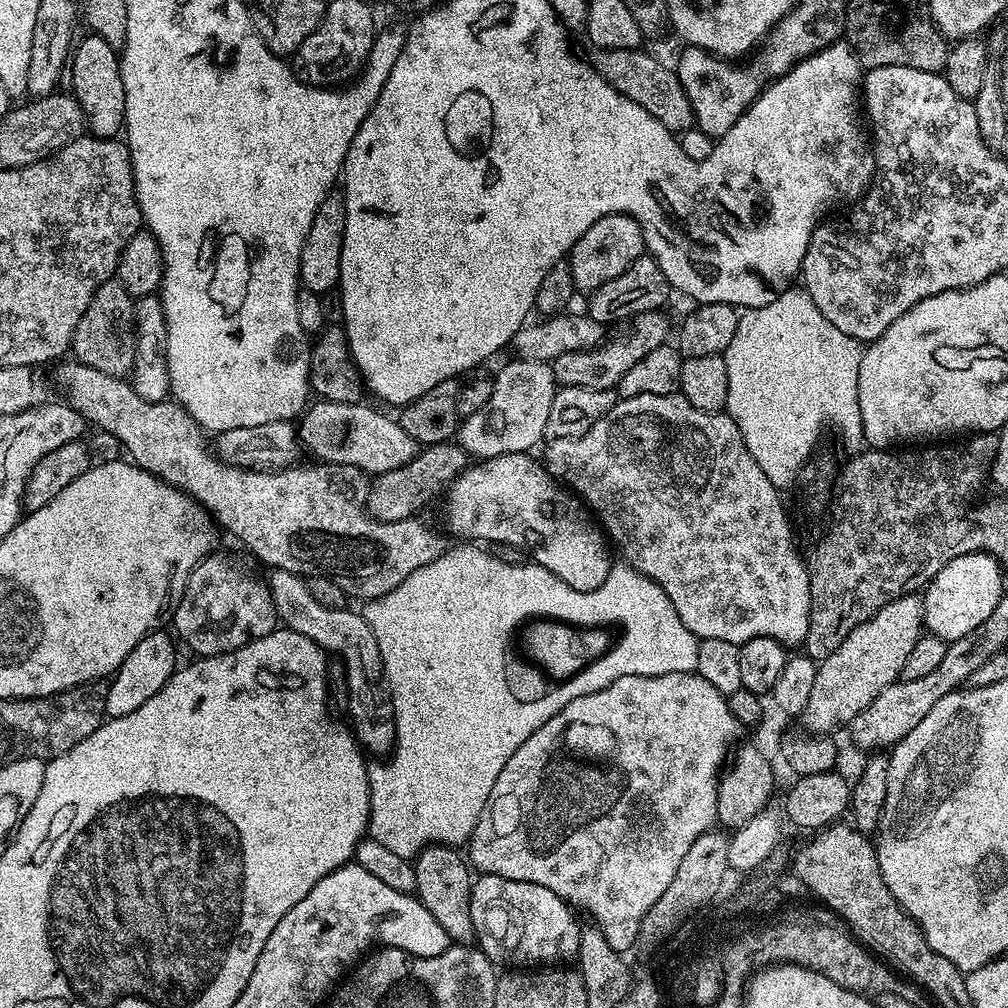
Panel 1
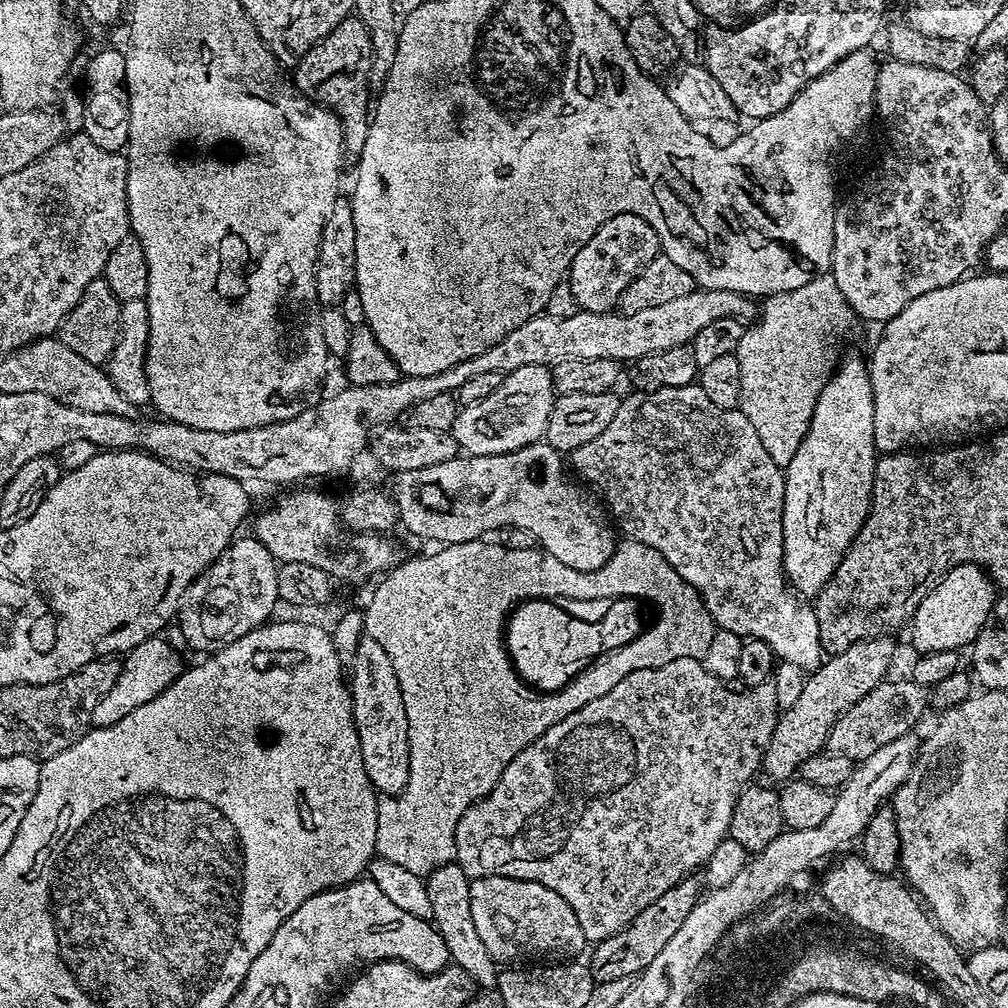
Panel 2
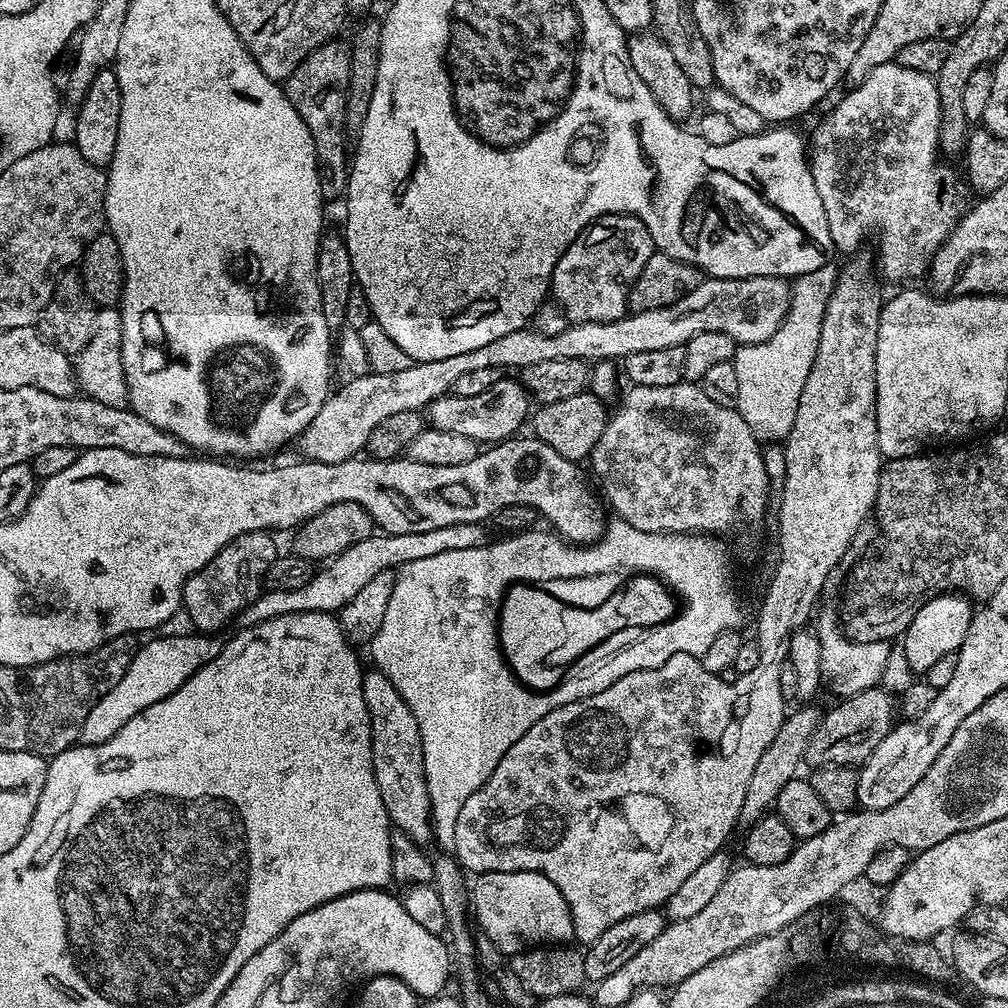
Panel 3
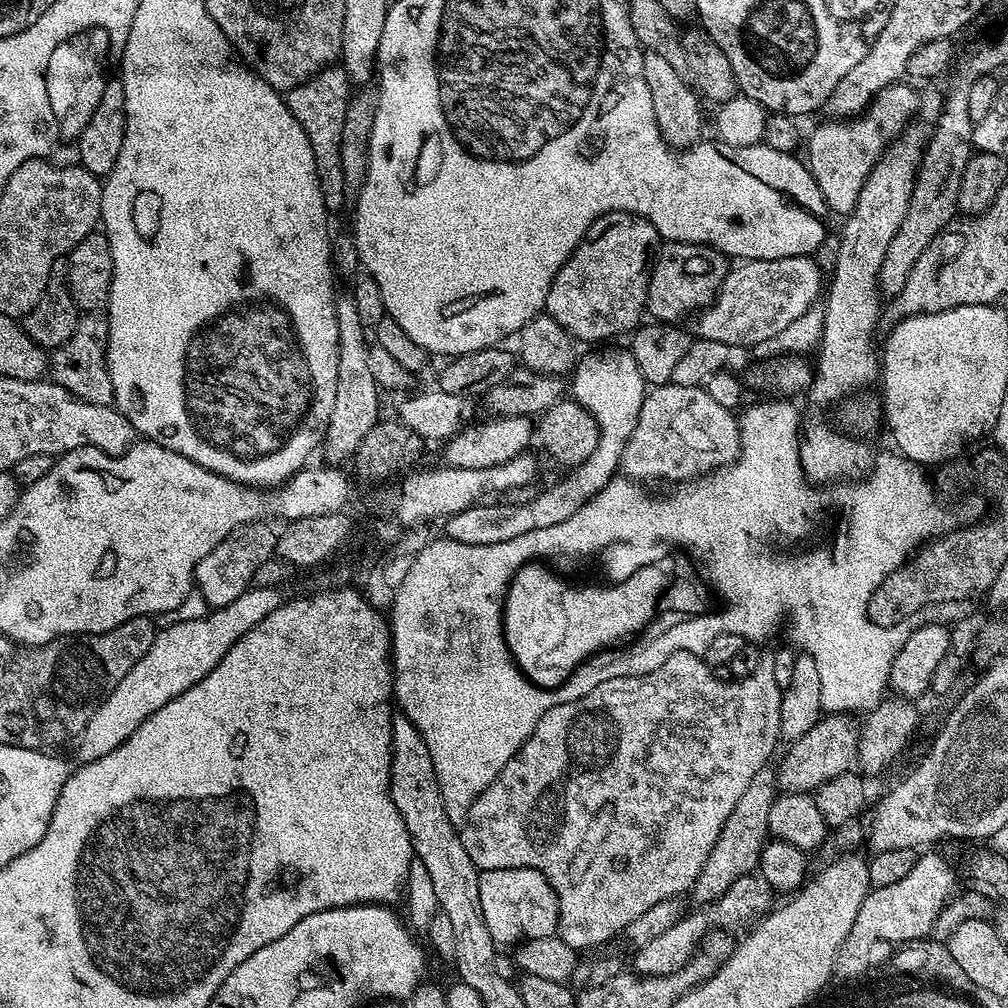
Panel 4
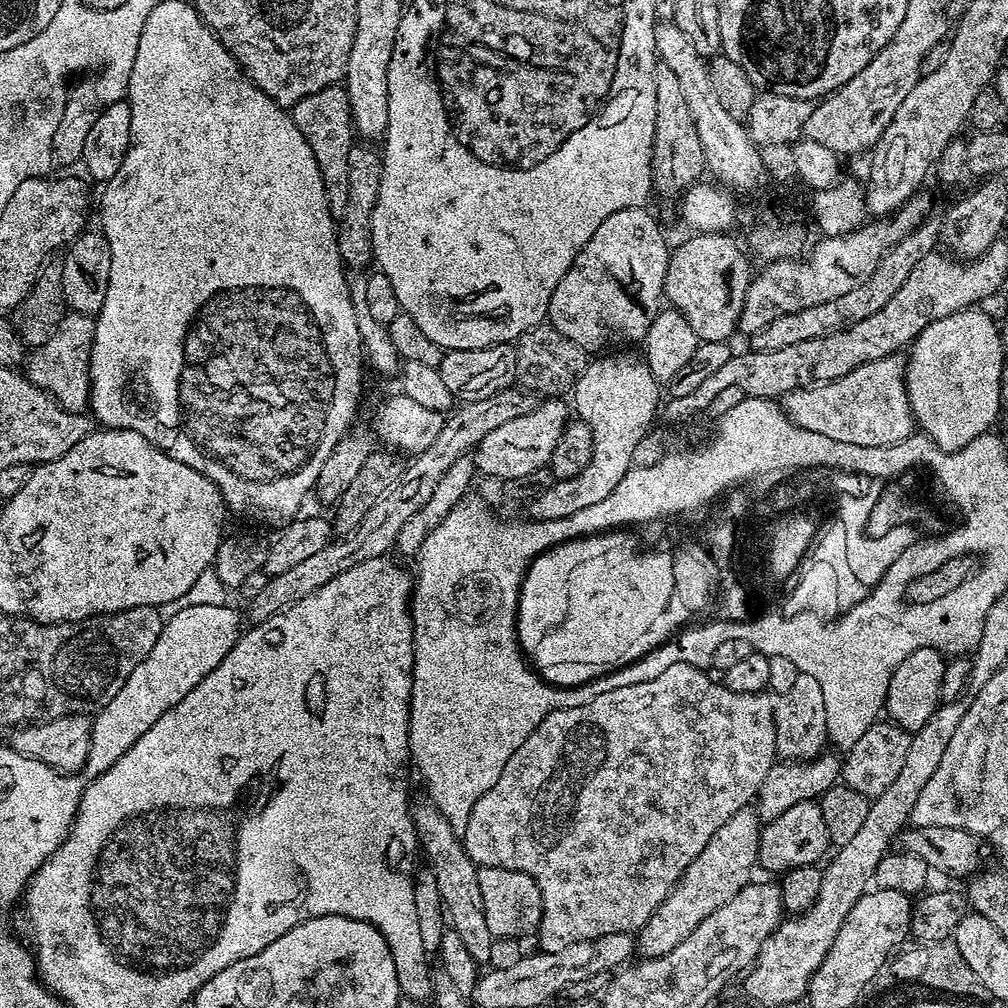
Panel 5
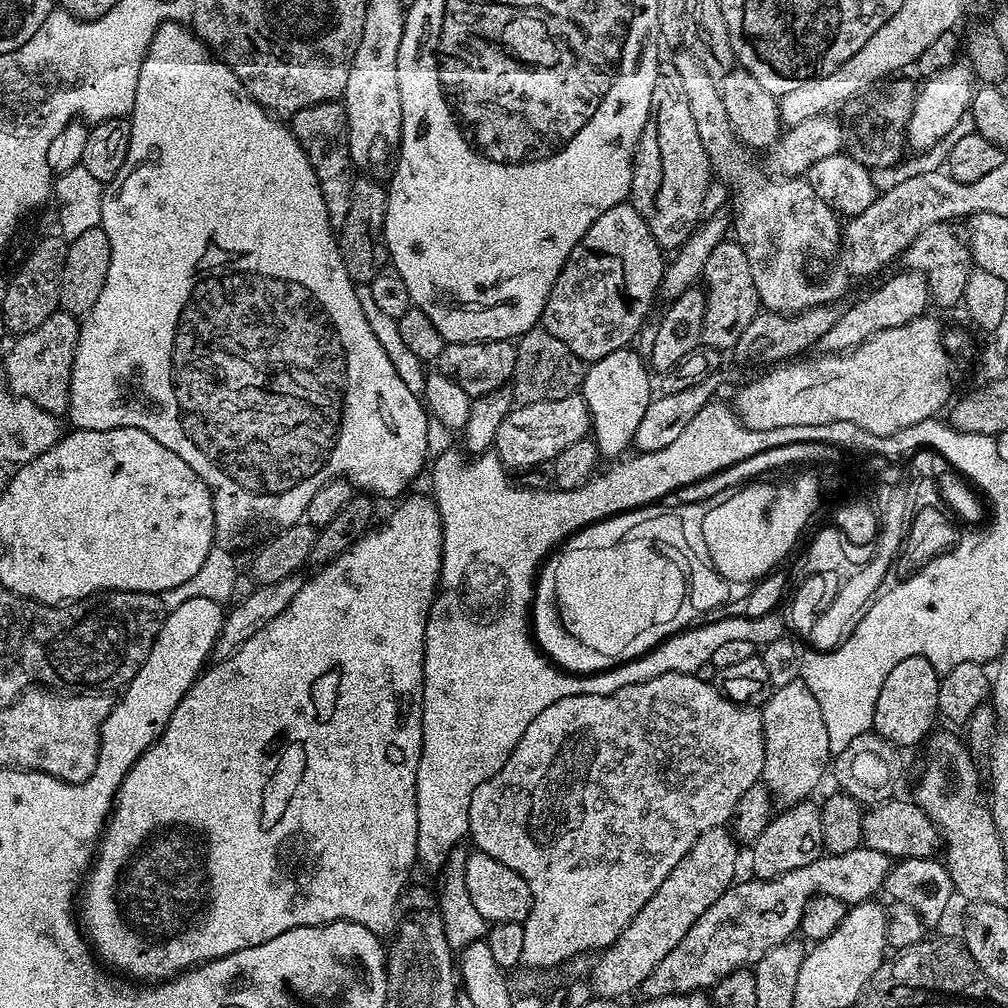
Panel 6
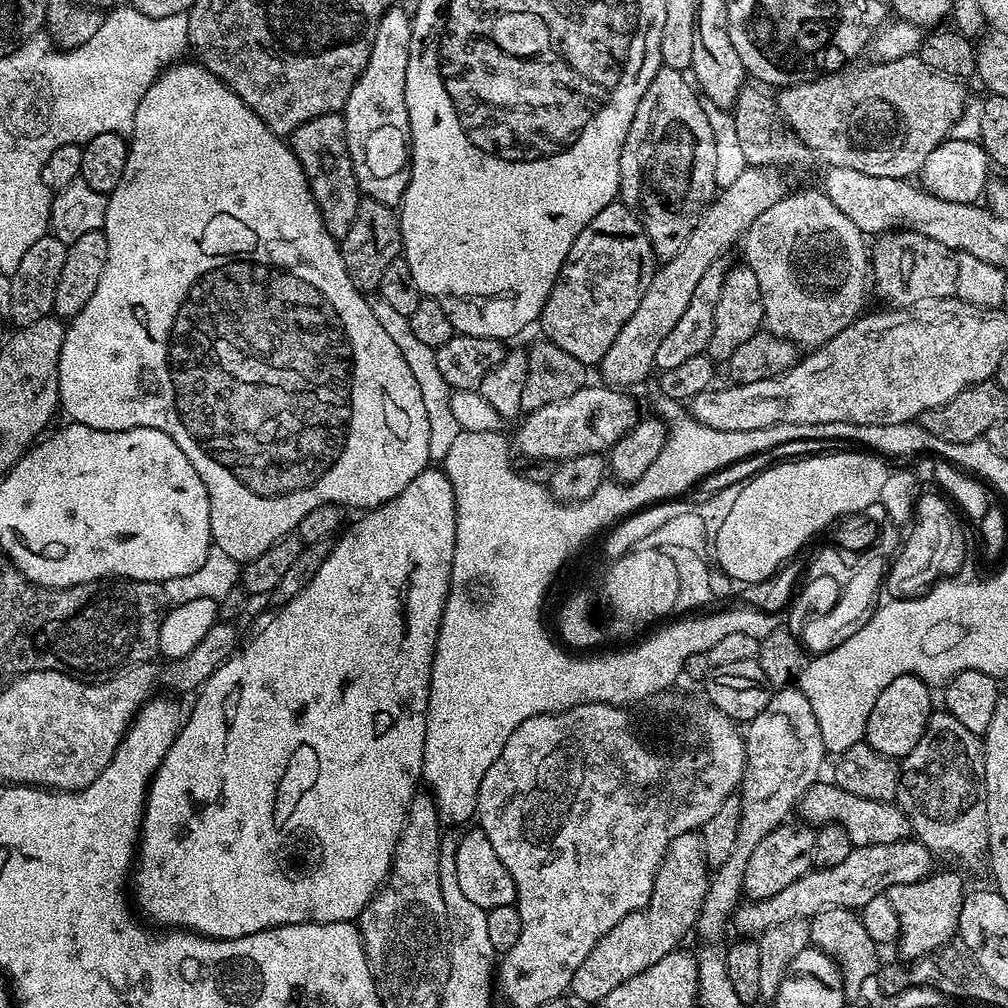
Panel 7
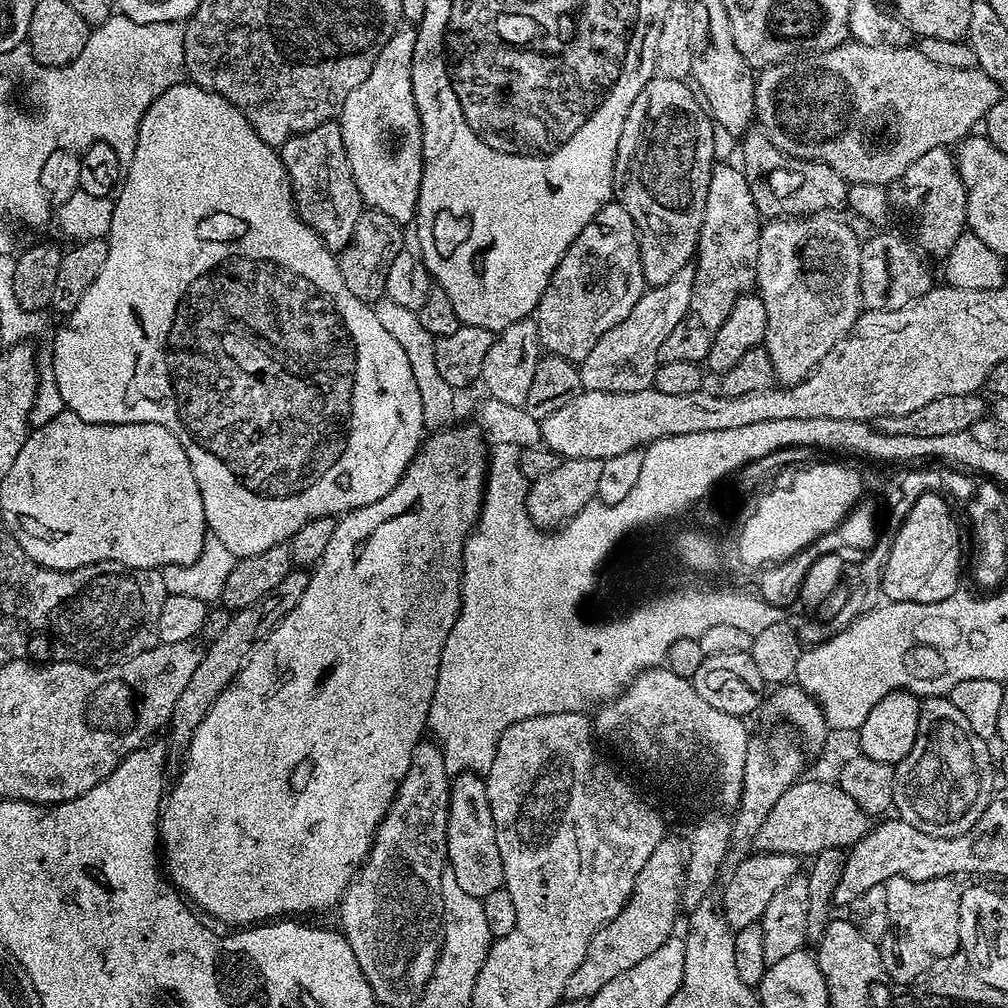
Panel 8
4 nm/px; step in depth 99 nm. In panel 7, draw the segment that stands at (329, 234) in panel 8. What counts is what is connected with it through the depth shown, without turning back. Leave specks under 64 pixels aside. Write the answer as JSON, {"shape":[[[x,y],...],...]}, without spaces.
{"shape":[[[331,112],[322,114],[310,122],[302,122],[302,126],[298,126],[298,130],[292,132],[290,147],[306,174],[312,197],[322,214],[326,230],[330,230],[332,237],[340,242],[350,230],[362,199],[352,159],[348,157],[348,139],[343,115]]]}

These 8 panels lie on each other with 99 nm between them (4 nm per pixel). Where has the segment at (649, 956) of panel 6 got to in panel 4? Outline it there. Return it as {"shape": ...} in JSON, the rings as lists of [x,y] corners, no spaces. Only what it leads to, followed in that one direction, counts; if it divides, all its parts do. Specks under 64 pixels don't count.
{"shape":[[[771,767],[758,770],[758,774],[754,774],[754,782],[746,786],[746,794],[742,794],[734,810],[730,810],[730,818],[726,818],[726,826],[722,826],[722,834],[718,834],[718,842],[714,842],[714,850],[706,858],[691,889],[690,896],[697,900],[697,905],[713,904],[722,898],[722,894],[726,894],[726,890],[730,890],[730,886],[734,886],[734,882],[738,882],[738,878],[751,876],[757,871],[760,855],[770,836],[770,806],[777,795],[775,771]]]}

